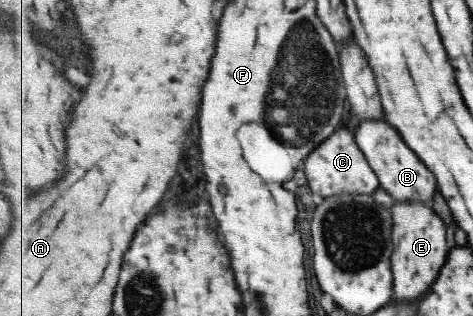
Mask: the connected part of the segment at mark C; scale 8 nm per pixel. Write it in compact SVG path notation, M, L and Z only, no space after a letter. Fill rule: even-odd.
M338 129L322 146L317 147L306 159L304 170L314 193L323 199L349 192L353 194L373 194L381 187L378 175L359 148L356 135L347 129Z

